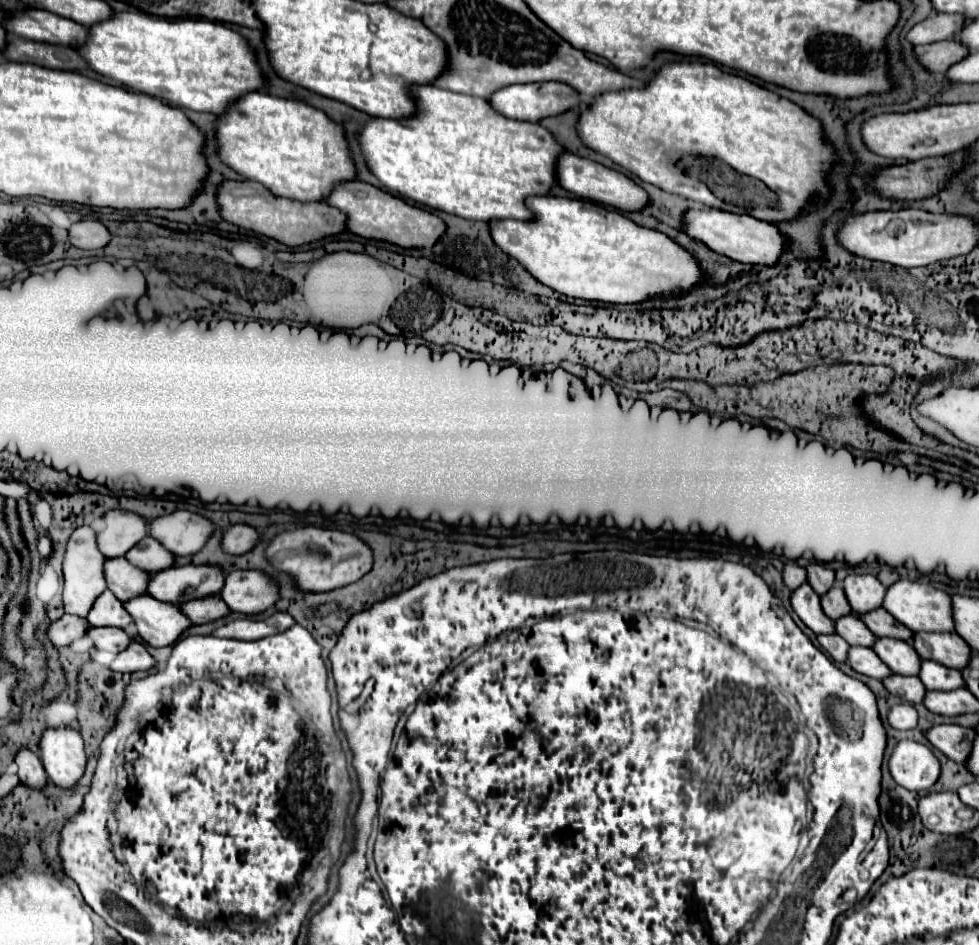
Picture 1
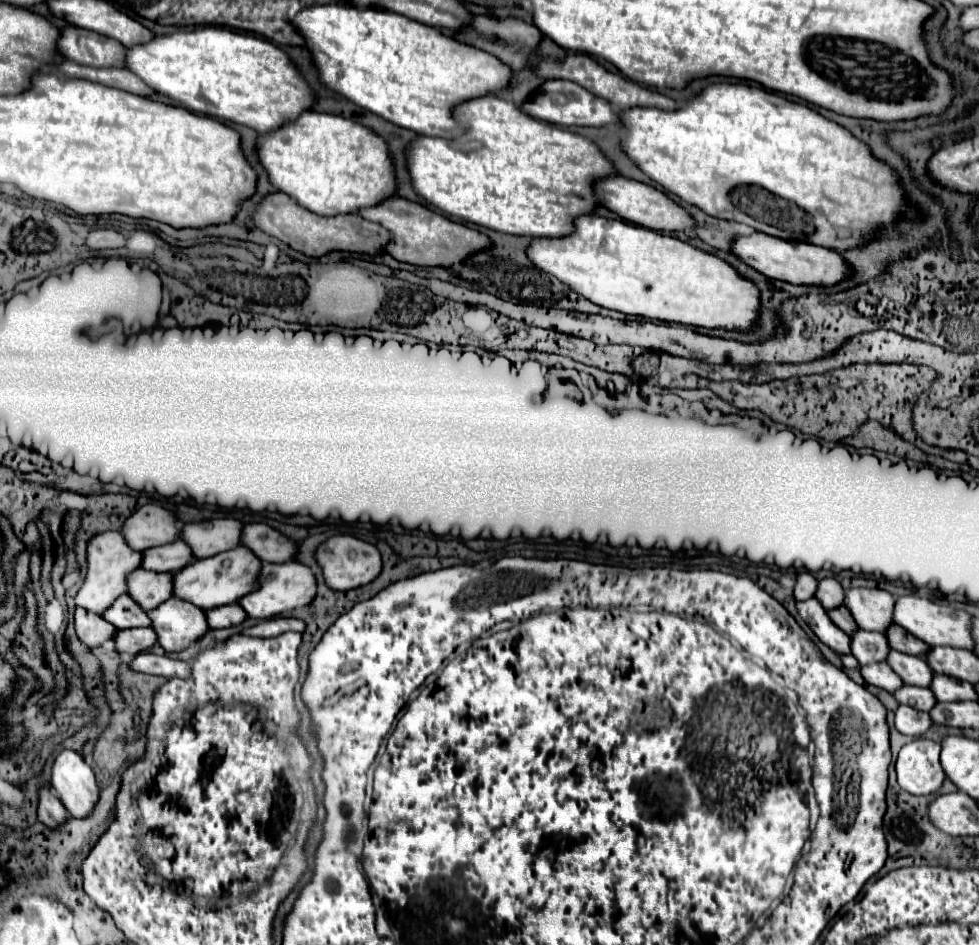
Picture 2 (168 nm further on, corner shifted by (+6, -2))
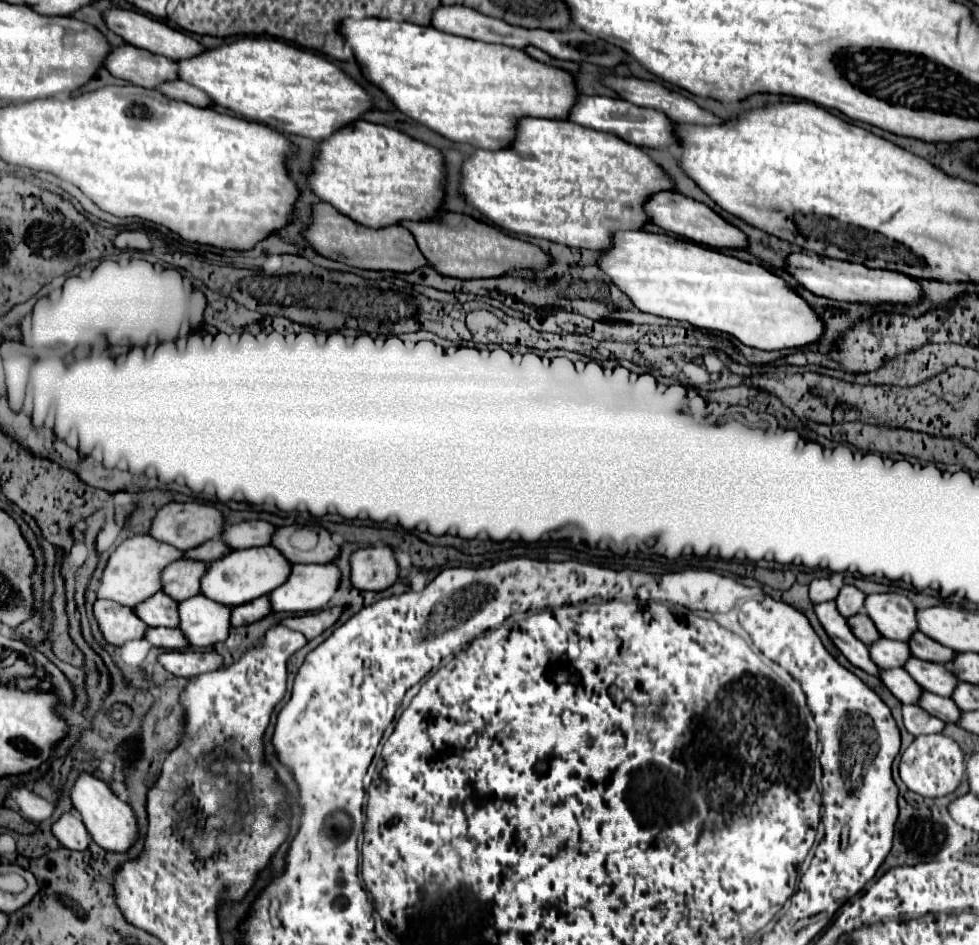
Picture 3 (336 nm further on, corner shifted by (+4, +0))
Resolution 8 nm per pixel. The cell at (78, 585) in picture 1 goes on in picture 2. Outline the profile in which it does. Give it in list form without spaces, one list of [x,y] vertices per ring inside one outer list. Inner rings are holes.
[[[105,532],[91,540],[89,544],[89,570],[85,574],[85,582],[81,584],[75,602],[77,606],[103,614],[115,598],[127,594],[127,574],[141,566],[141,552],[129,548],[125,536],[121,532]]]

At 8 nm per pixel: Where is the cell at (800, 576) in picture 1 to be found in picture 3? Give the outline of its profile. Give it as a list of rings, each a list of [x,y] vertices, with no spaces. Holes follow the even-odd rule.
[[[817,578],[809,584],[809,598],[811,602],[819,604],[819,602],[827,602],[827,600],[835,600],[837,596],[837,588],[827,580],[827,578]]]

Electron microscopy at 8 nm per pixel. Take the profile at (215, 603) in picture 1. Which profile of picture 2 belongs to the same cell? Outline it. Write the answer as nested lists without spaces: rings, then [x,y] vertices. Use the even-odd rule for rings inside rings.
[[[231,604],[231,606],[219,606],[207,612],[207,622],[211,628],[231,628],[241,624],[247,618],[245,610],[241,610],[241,606]]]

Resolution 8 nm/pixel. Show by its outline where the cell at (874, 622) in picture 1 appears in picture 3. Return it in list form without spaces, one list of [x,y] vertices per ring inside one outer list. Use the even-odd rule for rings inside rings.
[[[913,632],[913,636],[909,638],[907,644],[909,644],[909,650],[915,658],[921,658],[921,660],[927,660],[927,662],[949,664],[951,656],[955,656],[955,652],[951,652],[951,648],[931,640],[923,632]]]

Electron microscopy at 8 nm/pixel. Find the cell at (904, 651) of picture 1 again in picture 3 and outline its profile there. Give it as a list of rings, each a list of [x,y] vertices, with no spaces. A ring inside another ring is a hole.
[[[911,656],[905,666],[903,666],[909,676],[923,688],[939,696],[951,696],[957,680],[951,676],[951,670],[947,670],[945,664],[935,664],[935,662],[923,662],[915,656]]]

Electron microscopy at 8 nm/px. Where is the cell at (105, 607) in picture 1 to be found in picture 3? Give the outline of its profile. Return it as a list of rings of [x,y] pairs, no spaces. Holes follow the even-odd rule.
[[[157,592],[149,600],[143,600],[141,604],[137,604],[133,610],[147,626],[177,628],[179,618],[177,618],[175,606],[177,606],[175,600],[171,600],[169,596],[163,596],[163,592]]]

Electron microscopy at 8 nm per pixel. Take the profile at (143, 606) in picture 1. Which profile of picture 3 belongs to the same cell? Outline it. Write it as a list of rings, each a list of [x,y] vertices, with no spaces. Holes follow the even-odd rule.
[[[197,594],[189,600],[183,600],[177,606],[177,612],[179,630],[193,648],[213,646],[217,642],[223,642],[229,634],[227,616],[231,612],[231,606],[213,604],[205,596]]]

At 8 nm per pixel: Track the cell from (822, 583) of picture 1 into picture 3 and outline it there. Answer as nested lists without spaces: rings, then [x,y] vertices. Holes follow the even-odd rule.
[[[843,584],[837,598],[835,598],[835,604],[837,604],[839,614],[847,618],[847,616],[853,616],[853,614],[861,612],[863,600],[865,600],[865,594],[861,590],[857,590],[855,586]]]

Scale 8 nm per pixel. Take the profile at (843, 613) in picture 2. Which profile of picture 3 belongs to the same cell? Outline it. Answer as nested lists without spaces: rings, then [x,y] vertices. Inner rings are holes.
[[[853,614],[851,618],[847,618],[847,624],[849,624],[849,628],[851,628],[851,632],[863,642],[863,644],[873,644],[877,638],[881,638],[879,636],[879,632],[877,632],[877,628],[875,628],[875,624],[871,624],[871,620],[869,620],[869,616],[867,614]]]

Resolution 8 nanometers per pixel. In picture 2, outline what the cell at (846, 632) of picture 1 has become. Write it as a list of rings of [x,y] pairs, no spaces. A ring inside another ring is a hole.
[[[857,630],[851,636],[851,652],[861,666],[867,666],[873,662],[883,662],[891,652],[891,646],[885,642],[885,634]]]

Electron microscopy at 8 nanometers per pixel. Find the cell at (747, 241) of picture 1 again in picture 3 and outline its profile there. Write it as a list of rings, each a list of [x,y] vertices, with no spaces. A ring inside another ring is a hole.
[[[791,252],[785,258],[785,272],[809,292],[831,298],[831,300],[841,300],[841,302],[915,304],[921,296],[921,288],[905,274],[891,272],[891,270],[879,270],[879,268],[867,268],[863,264],[835,260],[835,258],[807,254],[807,252]]]

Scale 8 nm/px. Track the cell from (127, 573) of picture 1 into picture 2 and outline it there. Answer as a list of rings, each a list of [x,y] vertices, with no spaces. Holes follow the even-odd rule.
[[[137,568],[127,576],[127,584],[129,584],[129,596],[141,606],[145,606],[145,610],[153,610],[173,596],[171,572],[159,574]]]

